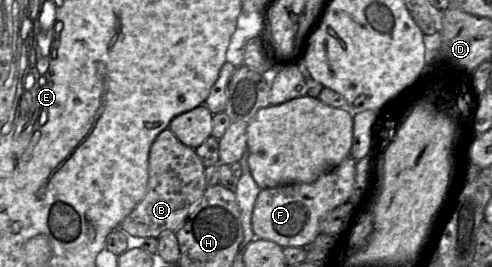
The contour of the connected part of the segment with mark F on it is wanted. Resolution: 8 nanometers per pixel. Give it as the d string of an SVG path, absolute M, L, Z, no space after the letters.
M351 156L322 174L312 183L286 184L261 189L252 212L252 230L256 237L284 247L305 247L320 234L320 220L328 212L348 201L355 185L356 163Z

